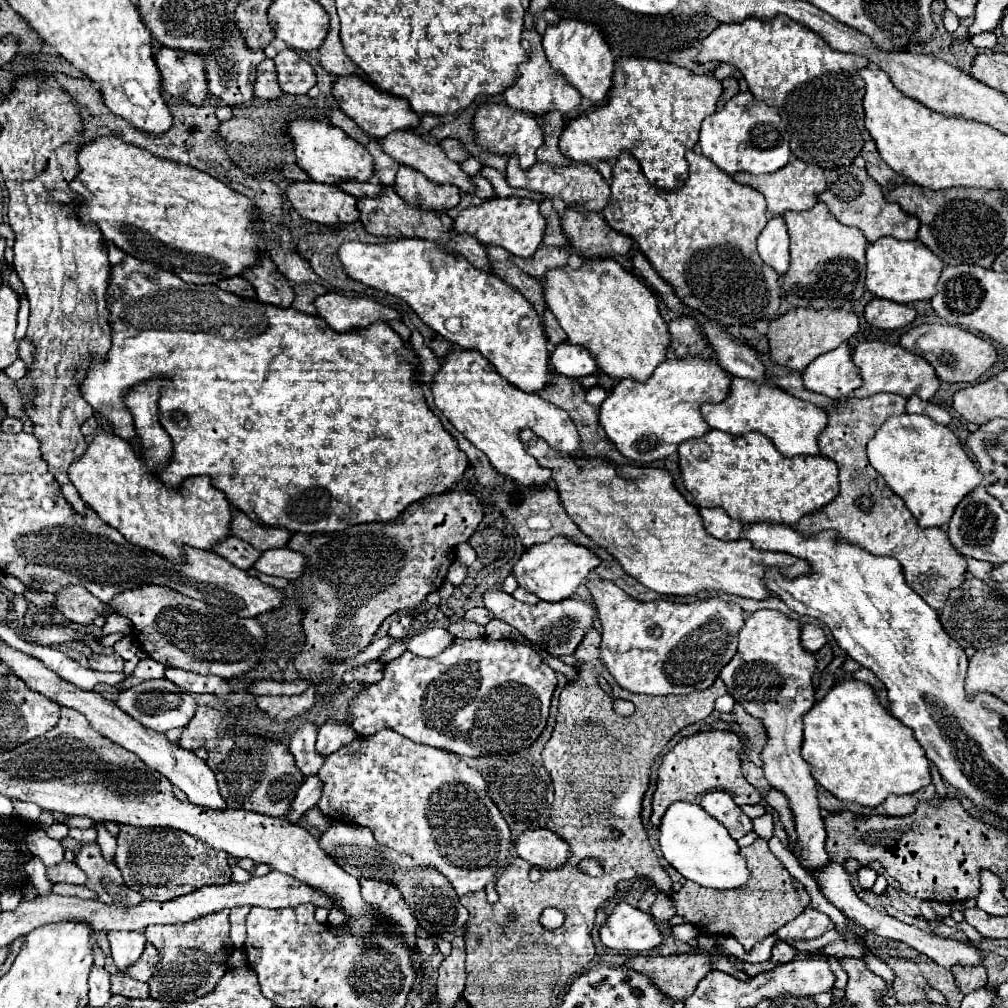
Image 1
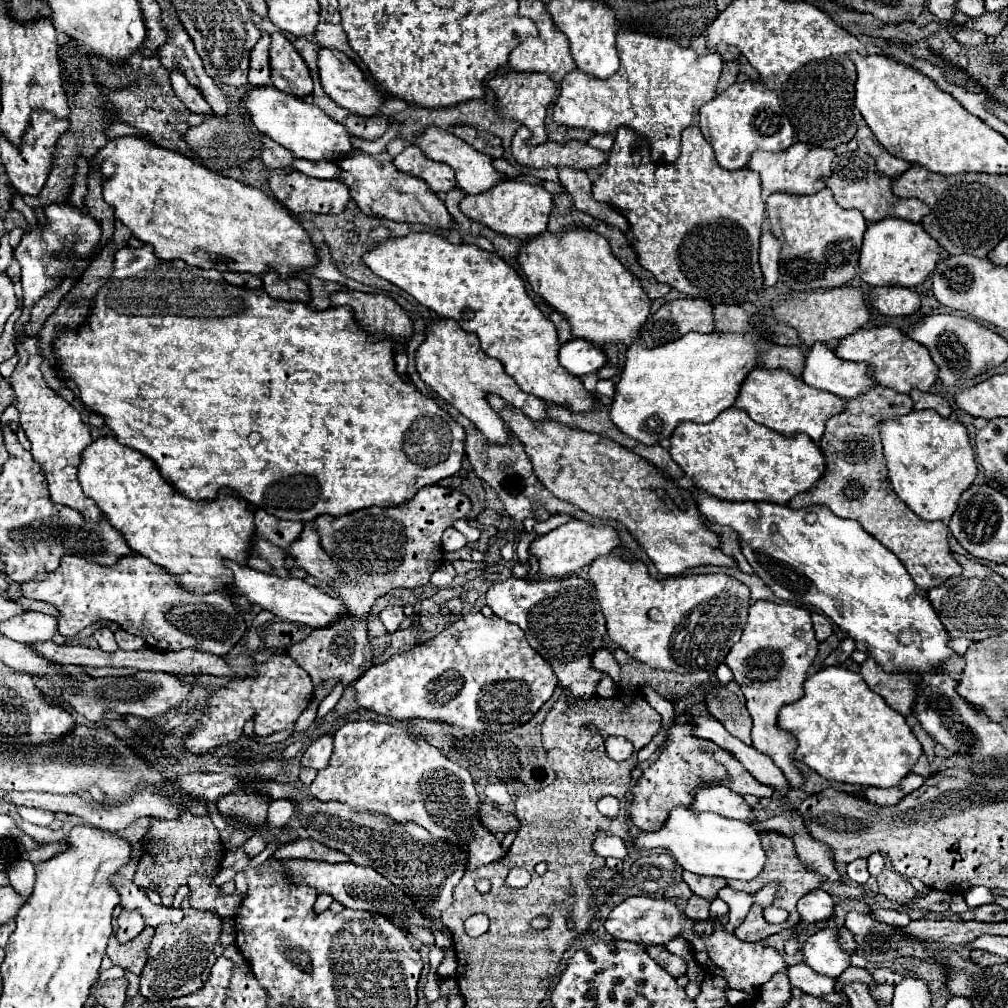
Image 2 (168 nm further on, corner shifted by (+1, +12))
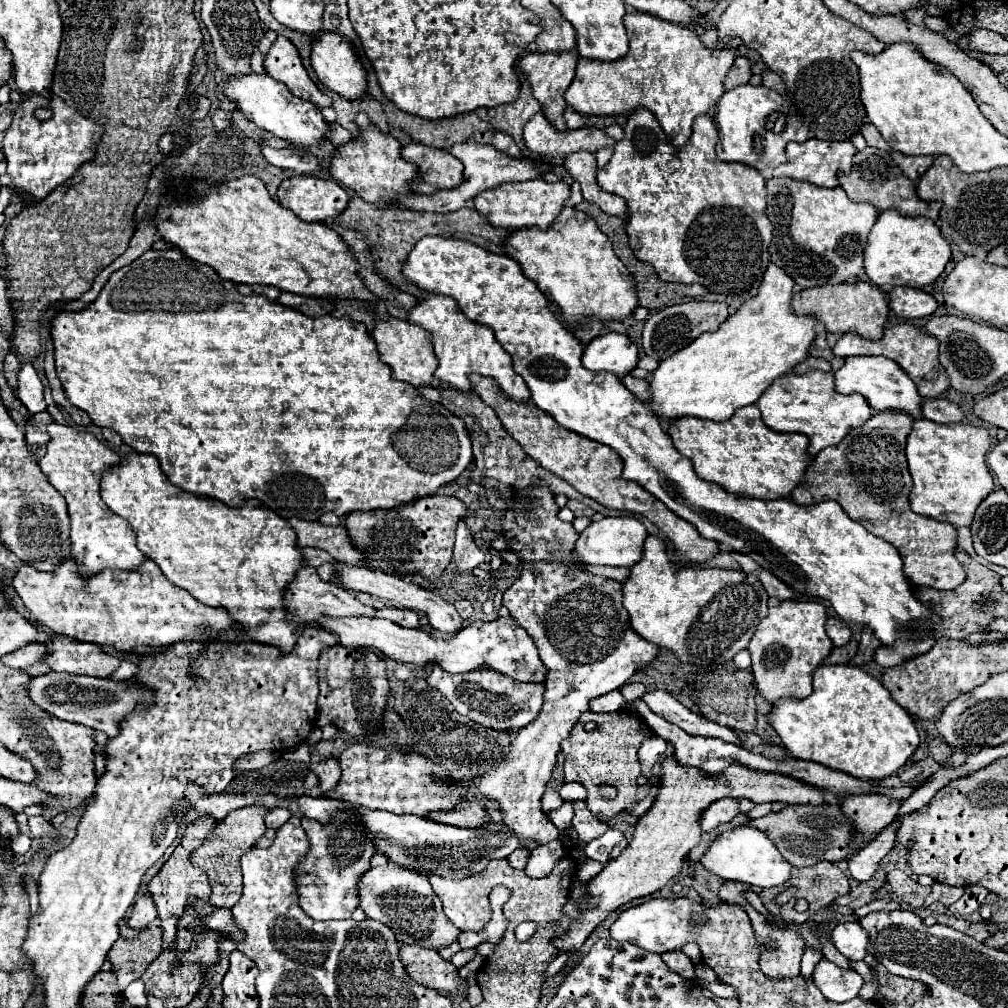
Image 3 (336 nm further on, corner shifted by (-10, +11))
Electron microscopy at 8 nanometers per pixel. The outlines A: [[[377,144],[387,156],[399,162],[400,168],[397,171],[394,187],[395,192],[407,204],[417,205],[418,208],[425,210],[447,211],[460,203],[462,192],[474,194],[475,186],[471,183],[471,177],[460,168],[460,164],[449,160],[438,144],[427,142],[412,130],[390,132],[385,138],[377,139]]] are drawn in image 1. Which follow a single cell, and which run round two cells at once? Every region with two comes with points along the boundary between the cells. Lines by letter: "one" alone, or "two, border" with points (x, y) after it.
A: two, border (400, 165), (404, 164), (413, 167), (432, 181), (451, 183), (462, 191)

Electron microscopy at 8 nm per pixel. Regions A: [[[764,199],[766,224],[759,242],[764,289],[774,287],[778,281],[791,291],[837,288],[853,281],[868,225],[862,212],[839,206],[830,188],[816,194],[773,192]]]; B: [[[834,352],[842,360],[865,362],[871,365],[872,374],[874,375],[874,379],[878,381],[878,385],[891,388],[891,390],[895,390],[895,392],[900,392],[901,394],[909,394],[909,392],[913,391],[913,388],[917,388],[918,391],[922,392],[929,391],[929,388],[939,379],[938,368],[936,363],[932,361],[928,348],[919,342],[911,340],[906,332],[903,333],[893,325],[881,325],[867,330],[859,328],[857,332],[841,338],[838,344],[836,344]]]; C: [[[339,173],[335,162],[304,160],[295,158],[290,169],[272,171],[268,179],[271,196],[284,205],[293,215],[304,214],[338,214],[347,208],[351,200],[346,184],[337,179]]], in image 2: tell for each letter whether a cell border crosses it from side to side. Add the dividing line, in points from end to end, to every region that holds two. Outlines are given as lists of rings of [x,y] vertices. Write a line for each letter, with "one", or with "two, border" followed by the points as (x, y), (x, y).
A: two, border (765, 228), (778, 240), (779, 280)
B: one
C: two, border (289, 169), (312, 177), (336, 179)

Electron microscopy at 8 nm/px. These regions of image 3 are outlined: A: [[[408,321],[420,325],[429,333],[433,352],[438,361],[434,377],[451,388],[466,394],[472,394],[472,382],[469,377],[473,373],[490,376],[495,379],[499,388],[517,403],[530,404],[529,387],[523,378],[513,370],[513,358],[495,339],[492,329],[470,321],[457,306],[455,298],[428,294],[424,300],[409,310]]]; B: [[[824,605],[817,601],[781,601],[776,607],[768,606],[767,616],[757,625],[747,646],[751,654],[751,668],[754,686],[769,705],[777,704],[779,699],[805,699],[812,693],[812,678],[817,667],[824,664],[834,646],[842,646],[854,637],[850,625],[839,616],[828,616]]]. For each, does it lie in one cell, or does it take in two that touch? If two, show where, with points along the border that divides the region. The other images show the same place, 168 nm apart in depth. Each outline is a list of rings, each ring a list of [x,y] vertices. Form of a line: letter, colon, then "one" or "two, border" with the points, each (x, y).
A: one
B: two, border (828, 616), (825, 621), (825, 631), (833, 646)

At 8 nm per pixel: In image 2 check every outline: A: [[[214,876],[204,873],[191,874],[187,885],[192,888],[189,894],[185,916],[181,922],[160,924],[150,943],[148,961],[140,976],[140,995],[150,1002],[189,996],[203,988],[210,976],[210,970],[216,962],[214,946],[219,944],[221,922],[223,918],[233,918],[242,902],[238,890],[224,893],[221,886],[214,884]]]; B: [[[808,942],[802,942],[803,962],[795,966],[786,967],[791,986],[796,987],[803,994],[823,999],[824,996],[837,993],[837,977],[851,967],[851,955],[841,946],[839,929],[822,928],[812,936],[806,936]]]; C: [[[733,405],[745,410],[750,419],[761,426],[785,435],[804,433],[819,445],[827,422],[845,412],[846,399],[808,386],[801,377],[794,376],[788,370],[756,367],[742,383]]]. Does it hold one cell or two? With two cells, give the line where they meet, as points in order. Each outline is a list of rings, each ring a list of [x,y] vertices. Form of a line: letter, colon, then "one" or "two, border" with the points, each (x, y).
A: two, border (190, 907), (202, 911), (215, 911), (222, 918)
B: two, border (803, 961), (815, 971), (836, 977)
C: one

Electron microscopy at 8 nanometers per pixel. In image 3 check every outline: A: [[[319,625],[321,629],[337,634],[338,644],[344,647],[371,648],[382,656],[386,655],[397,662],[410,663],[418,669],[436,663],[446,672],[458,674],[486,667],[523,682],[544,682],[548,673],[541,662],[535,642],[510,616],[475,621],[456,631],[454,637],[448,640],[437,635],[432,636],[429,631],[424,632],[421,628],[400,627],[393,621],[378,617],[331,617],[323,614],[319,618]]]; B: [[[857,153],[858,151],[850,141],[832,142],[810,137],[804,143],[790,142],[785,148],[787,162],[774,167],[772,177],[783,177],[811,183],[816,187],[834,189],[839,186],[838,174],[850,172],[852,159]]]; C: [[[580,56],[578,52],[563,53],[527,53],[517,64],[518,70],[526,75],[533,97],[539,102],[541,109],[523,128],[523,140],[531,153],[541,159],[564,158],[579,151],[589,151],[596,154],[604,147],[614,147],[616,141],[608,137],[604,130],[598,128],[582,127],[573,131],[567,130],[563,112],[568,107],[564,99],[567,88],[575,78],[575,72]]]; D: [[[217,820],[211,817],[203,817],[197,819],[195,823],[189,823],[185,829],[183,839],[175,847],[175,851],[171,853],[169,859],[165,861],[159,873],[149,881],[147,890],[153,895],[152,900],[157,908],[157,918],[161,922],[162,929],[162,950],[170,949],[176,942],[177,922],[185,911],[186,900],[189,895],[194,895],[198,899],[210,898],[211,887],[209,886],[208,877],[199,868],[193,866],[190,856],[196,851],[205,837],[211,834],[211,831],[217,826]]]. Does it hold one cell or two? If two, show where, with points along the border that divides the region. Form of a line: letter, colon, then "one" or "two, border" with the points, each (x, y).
A: one
B: one
C: two, border (541, 110), (546, 120), (556, 130), (566, 130)
D: one

